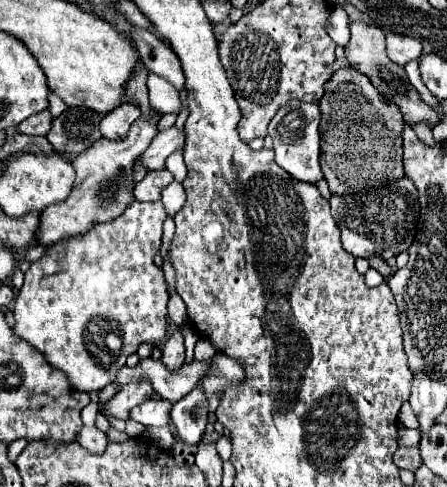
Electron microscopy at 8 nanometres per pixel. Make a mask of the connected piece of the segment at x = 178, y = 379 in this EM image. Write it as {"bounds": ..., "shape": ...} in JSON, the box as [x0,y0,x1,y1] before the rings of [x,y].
{"bounds":[117,357,209,403],"shape":[[[147,357],[139,359],[137,365],[129,367],[123,365],[123,369],[117,375],[117,383],[123,387],[127,383],[139,383],[149,381],[153,385],[153,391],[159,393],[163,399],[177,403],[183,399],[199,381],[199,377],[209,369],[209,361],[193,361],[189,365],[183,365],[179,371],[169,373],[159,361]]]}

